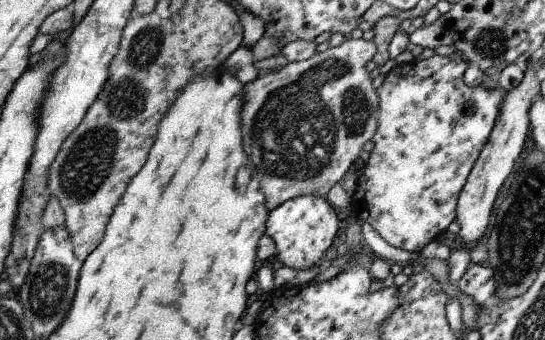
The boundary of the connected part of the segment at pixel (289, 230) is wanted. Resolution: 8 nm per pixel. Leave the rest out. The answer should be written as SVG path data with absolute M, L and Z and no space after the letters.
M299 196L269 212L265 221L265 234L273 239L276 256L285 267L305 271L318 267L334 248L337 236L342 231L342 216L337 208L329 204L326 197Z

